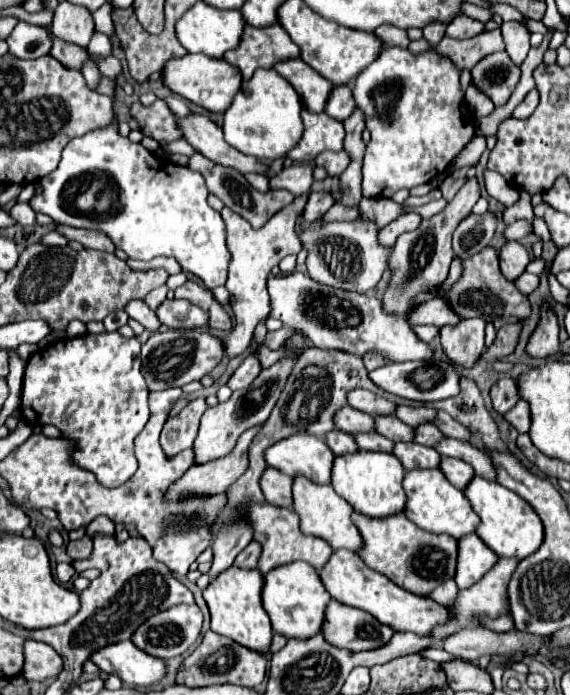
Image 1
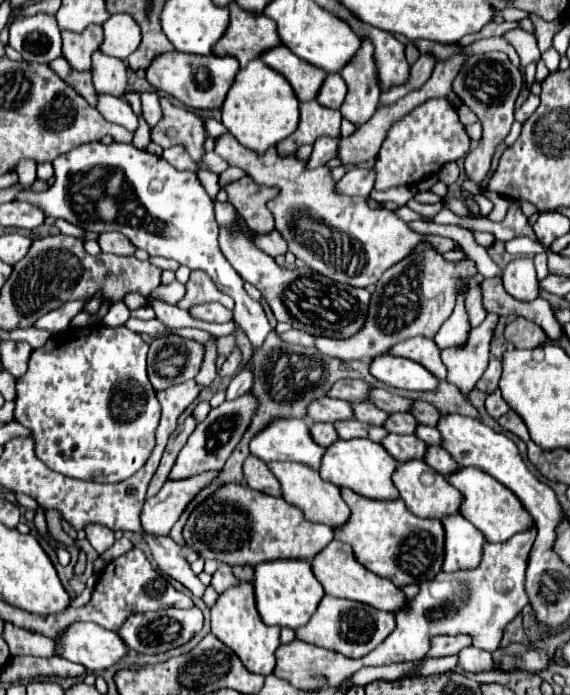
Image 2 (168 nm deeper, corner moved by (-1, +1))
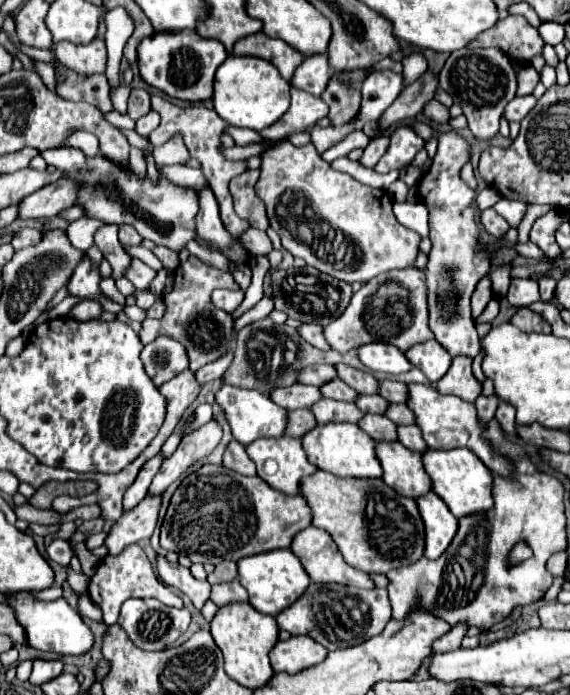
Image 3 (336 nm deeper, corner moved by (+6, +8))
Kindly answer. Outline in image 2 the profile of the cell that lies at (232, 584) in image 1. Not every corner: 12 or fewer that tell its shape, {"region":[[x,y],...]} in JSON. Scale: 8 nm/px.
{"region":[[249,582],[223,592],[211,632],[243,666],[273,674],[279,626],[261,622]]}

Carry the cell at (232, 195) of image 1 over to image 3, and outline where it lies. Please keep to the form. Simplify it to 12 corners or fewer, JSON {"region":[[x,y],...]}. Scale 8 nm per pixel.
{"region":[[244,171],[230,183],[236,213],[250,227],[266,231],[268,217],[254,193],[256,171]]}

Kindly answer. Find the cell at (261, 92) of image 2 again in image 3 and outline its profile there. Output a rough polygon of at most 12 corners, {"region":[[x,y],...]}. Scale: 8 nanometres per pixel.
{"region":[[256,57],[228,59],[214,109],[262,131],[290,107],[290,85]]}

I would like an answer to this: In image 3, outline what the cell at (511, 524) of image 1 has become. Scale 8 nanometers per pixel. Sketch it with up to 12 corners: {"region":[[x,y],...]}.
{"region":[[466,447],[422,455],[454,517],[492,511],[492,473]]}

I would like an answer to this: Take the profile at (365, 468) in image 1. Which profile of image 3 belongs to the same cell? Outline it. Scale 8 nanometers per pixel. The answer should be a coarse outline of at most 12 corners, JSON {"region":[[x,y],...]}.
{"region":[[352,423],[318,425],[302,445],[336,477],[380,479],[376,443]]}

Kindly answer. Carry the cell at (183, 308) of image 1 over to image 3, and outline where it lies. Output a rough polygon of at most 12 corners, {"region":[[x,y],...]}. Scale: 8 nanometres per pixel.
{"region":[[216,289],[212,305],[232,313],[244,299],[244,291]]}

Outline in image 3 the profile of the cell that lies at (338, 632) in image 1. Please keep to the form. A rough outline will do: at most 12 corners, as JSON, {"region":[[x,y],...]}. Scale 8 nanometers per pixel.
{"region":[[310,583],[276,621],[328,651],[390,621],[386,589]]}

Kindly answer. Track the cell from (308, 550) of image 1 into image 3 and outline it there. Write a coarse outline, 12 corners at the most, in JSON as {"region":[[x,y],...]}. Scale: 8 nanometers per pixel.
{"region":[[202,465],[172,495],[160,545],[218,565],[290,547],[302,495]]}

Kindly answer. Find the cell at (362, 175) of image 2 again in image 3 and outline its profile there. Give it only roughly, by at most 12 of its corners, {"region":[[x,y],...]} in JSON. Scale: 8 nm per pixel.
{"region":[[386,135],[372,139],[358,159],[372,169],[388,149]]}

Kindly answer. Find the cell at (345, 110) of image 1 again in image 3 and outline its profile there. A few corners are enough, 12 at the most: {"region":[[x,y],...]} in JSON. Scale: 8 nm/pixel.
{"region":[[312,55],[292,85],[314,97],[328,87],[328,57]]}

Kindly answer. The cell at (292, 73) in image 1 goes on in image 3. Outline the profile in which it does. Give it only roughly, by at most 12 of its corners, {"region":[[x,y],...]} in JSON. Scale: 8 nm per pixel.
{"region":[[264,33],[240,39],[234,55],[270,61],[288,83],[306,59]]}

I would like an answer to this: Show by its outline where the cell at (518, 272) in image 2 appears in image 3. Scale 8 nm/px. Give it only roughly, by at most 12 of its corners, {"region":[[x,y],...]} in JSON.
{"region":[[512,279],[506,299],[514,307],[538,301],[534,279]]}

